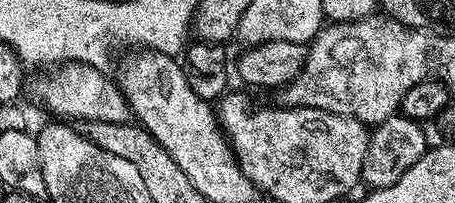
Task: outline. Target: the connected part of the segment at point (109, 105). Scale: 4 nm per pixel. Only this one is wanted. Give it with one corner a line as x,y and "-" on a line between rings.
65,63
52,73
40,85
40,101
52,113
57,113
57,118
71,119
73,122
81,121
101,121
102,123
129,123
133,120
132,108
128,106
128,101
124,98
119,84
112,82
106,77
105,72
94,68
93,65
78,65
75,63

